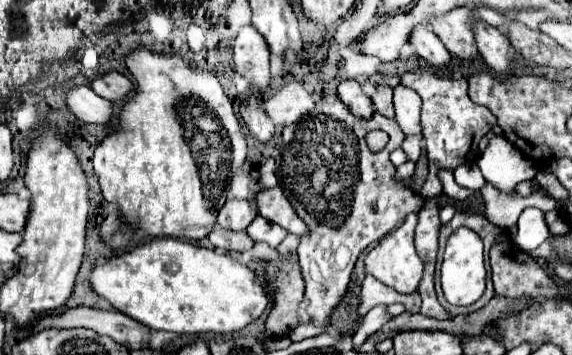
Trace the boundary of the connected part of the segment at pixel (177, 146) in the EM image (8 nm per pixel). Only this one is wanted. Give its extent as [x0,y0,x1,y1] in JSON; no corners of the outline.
[92,47,246,239]

